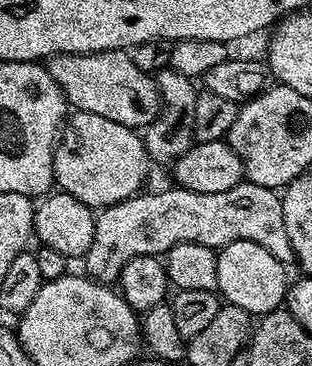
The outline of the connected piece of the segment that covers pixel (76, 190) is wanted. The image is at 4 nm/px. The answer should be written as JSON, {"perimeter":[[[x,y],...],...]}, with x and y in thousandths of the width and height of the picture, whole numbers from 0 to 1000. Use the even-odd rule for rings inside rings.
{"perimeter":[[[266,298],[228,306],[173,399],[173,500],[196,525],[256,544],[282,568],[324,577],[458,525],[468,481],[487,464],[487,443],[452,372],[397,336],[359,336],[333,314],[295,314]]]}

